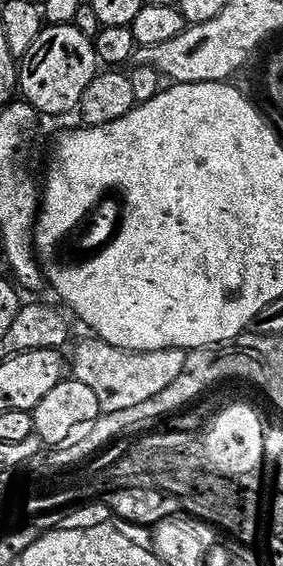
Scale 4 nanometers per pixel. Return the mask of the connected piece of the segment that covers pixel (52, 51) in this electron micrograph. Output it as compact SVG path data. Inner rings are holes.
M76 23L46 27L37 40L33 68L19 76L19 92L42 117L61 116L85 99L93 79L99 75L99 61L94 41L82 34Z

